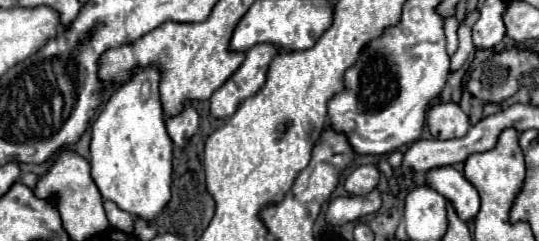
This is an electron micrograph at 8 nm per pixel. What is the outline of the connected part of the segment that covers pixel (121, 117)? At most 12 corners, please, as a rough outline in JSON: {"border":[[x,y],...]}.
{"border":[[159,66],[91,126],[101,196],[147,222],[171,198]]}

